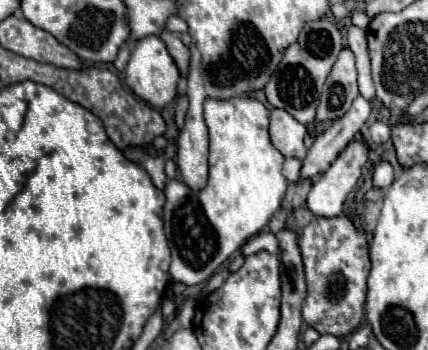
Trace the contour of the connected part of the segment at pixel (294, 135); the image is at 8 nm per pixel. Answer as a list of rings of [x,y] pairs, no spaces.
[[[273,109],[269,113],[269,133],[271,133],[271,143],[285,155],[285,157],[299,157],[303,159],[307,155],[307,149],[303,145],[303,137],[307,133],[307,127],[293,119],[287,111],[283,109]]]

